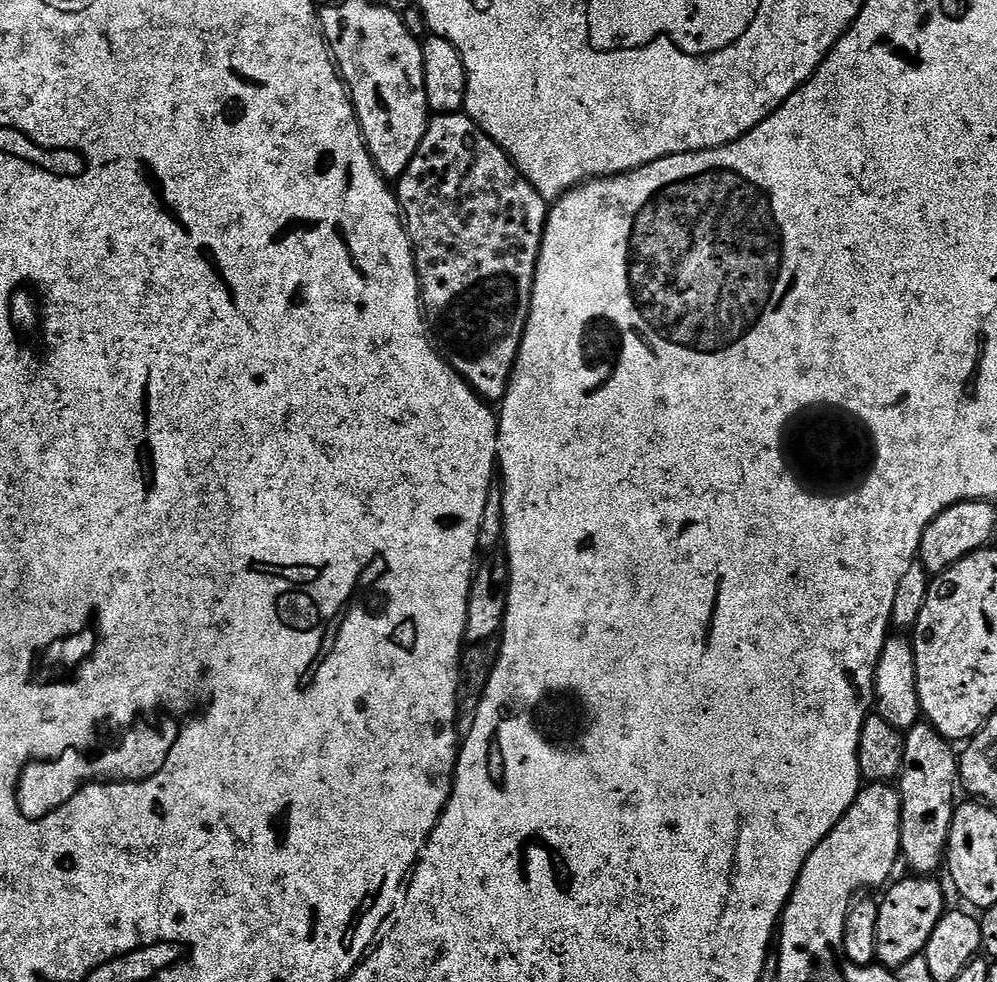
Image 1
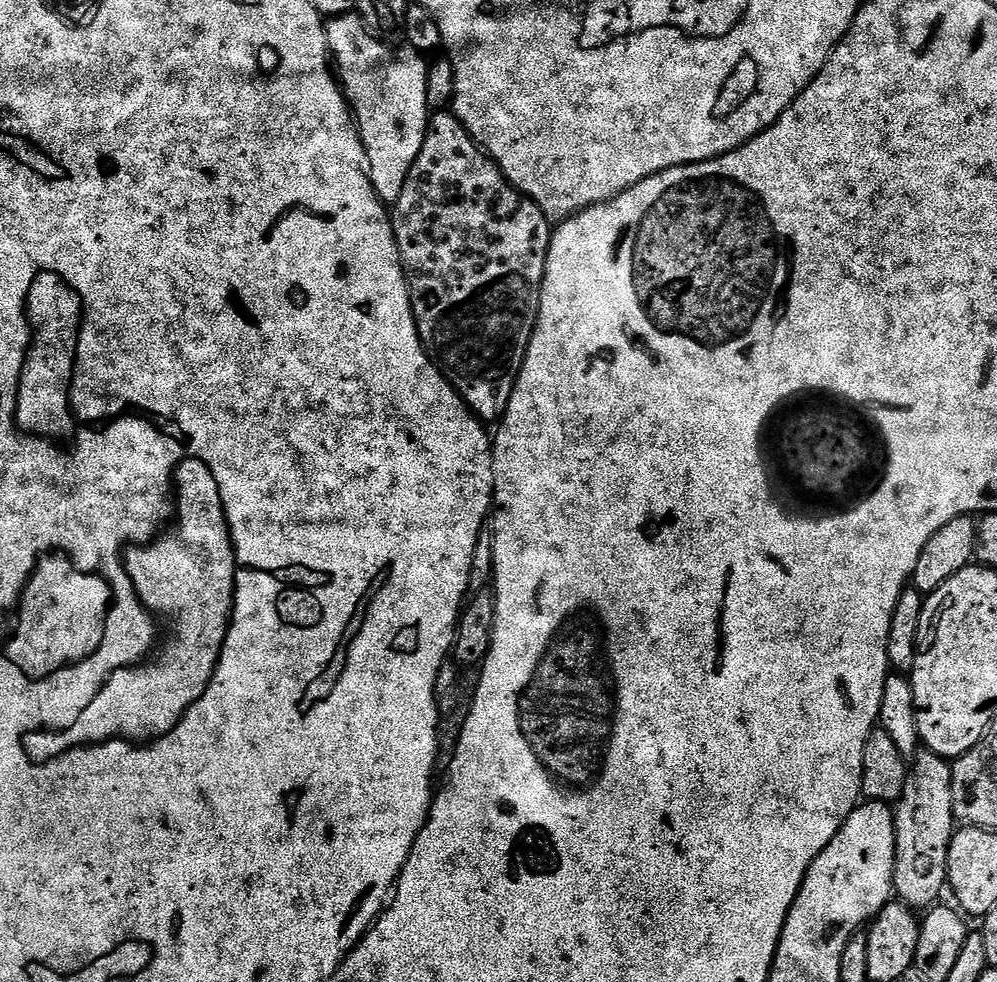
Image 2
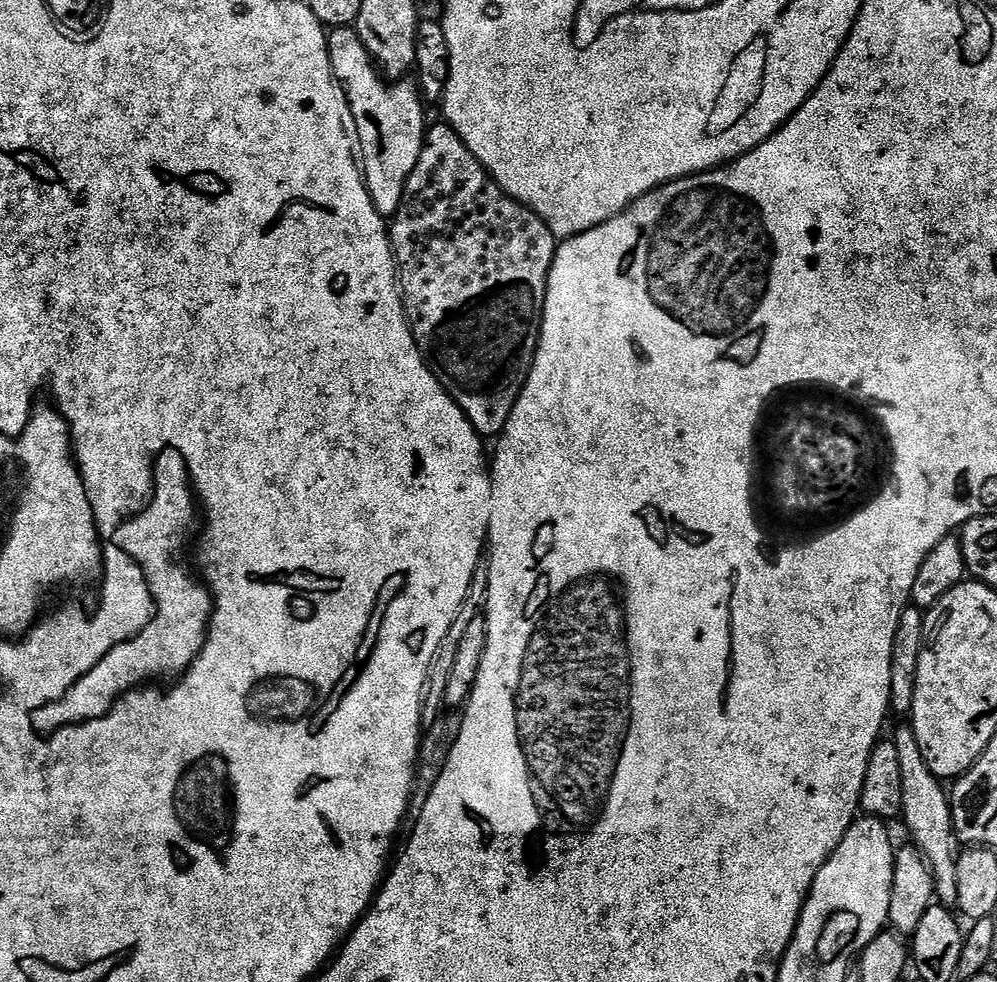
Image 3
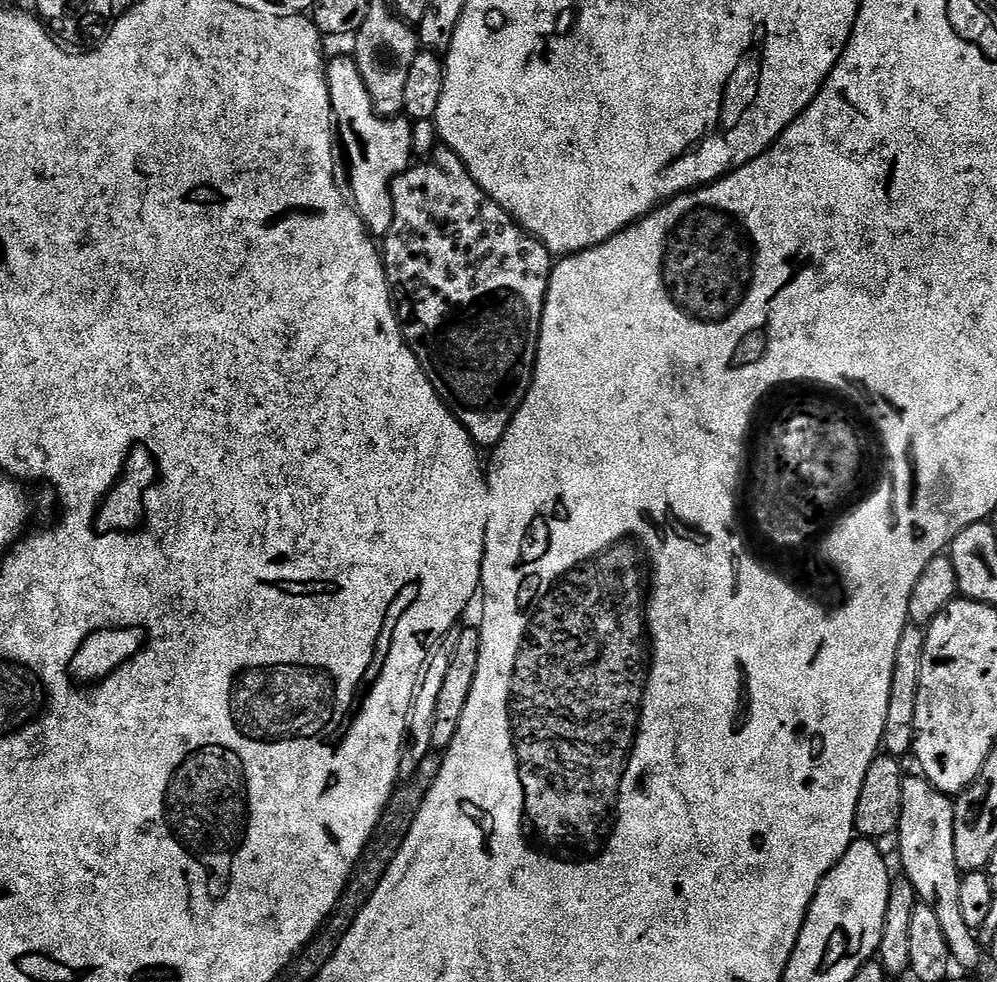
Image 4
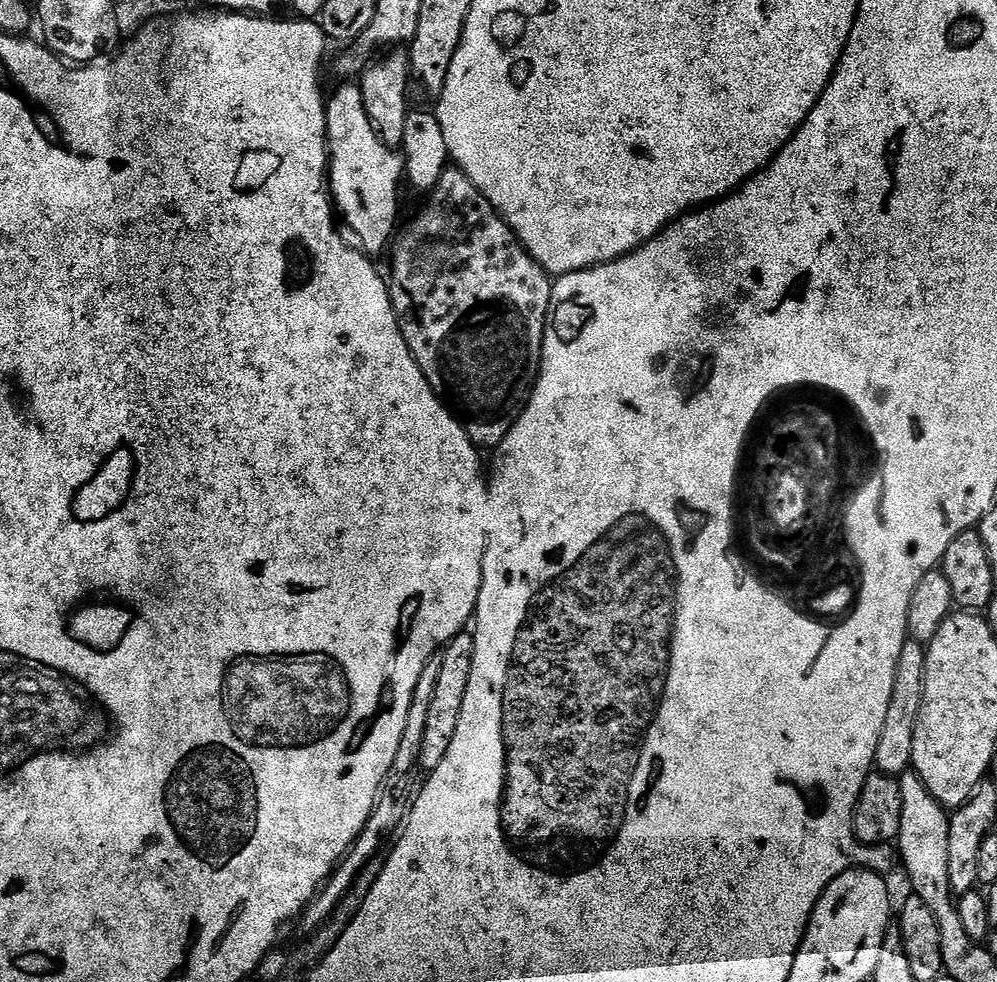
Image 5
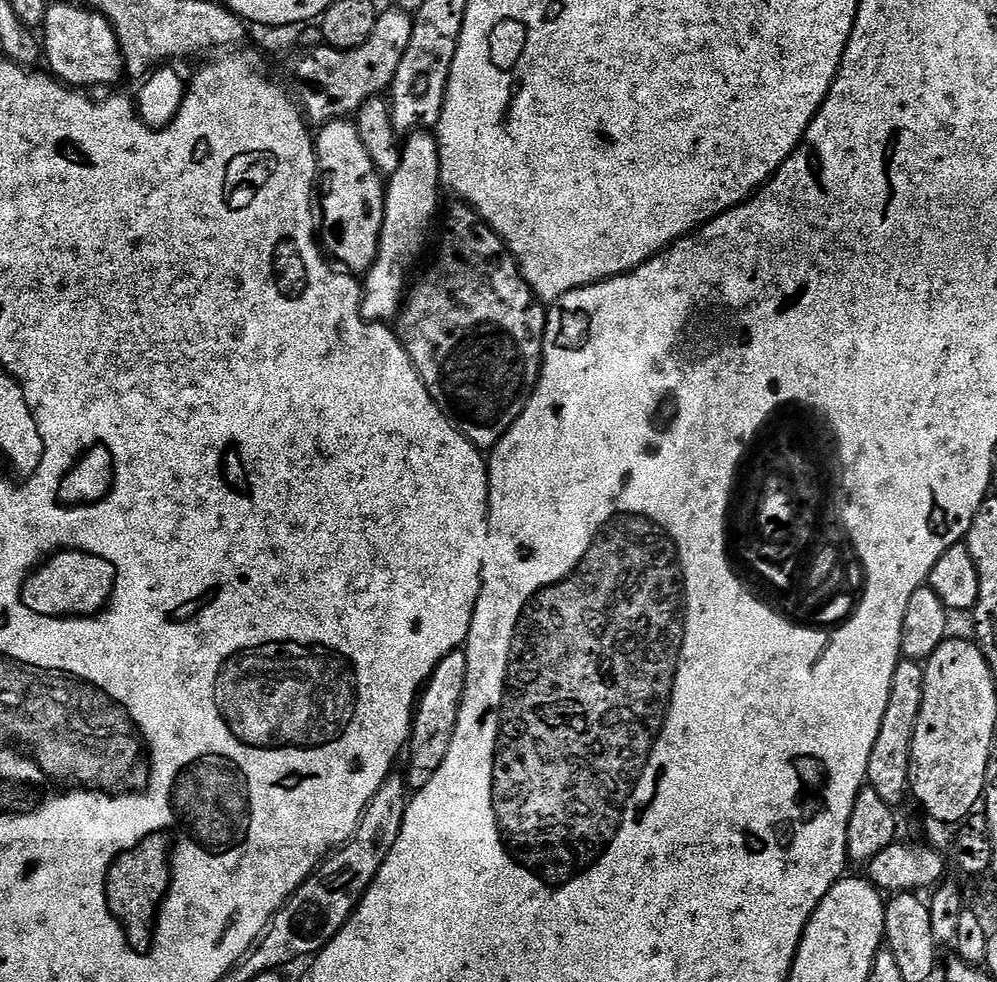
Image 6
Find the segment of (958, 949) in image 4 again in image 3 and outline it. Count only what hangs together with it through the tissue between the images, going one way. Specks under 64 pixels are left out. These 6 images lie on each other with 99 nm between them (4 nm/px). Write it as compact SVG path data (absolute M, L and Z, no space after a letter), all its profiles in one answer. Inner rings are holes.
M904 726L894 735L898 746L898 763L902 765L902 821L912 835L911 843L927 861L935 879L936 897L945 907L955 907L958 896L956 829L952 827L952 806L945 785L926 766L922 750L918 750L918 738L911 727Z

